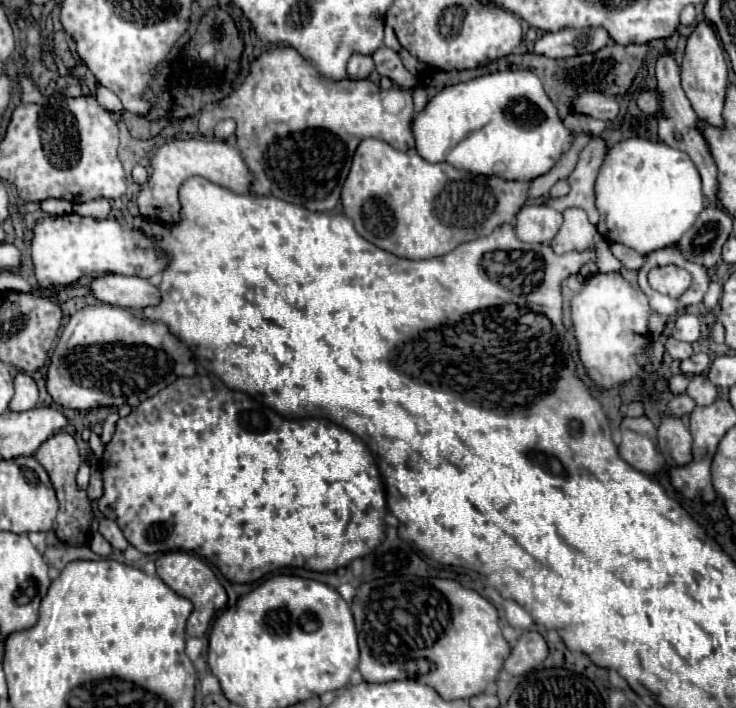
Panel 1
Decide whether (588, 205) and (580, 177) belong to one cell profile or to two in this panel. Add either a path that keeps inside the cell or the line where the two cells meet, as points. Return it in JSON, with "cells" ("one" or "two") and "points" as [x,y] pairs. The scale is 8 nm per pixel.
{"cells":"one","points":[[586,189]]}

